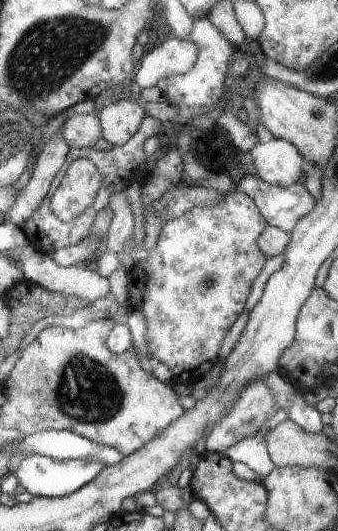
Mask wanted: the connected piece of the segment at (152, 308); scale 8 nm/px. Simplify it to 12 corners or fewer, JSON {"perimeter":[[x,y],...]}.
{"perimeter":[[242,191],[166,222],[127,274],[151,359],[214,369],[264,257]]}

